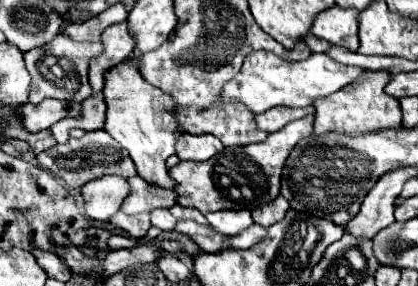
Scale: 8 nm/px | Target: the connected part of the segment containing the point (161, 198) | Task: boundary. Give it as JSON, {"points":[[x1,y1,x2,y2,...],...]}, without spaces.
{"points":[[141,177,127,179,131,185,129,195,125,197,121,209,125,213,143,213,143,211,153,211,157,207,173,207,177,203,177,193,173,189,159,189,159,187,149,187]]}

